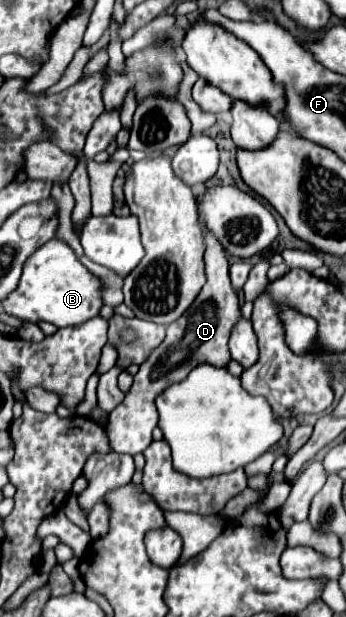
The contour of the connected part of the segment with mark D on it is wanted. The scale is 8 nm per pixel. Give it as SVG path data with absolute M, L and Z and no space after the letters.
M204 227L204 239L206 239L206 285L194 299L194 303L186 309L178 321L170 323L166 327L166 339L152 349L148 359L140 365L140 371L134 377L134 383L130 391L126 393L124 401L108 415L108 433L110 433L110 445L116 453L136 455L142 453L152 443L152 431L158 425L158 411L154 407L154 399L162 393L162 389L168 389L172 383L182 381L196 365L210 363L214 367L228 367L232 361L228 351L228 339L232 327L242 317L238 293L230 285L228 277L228 257L222 249L222 245L216 241L216 237Z

